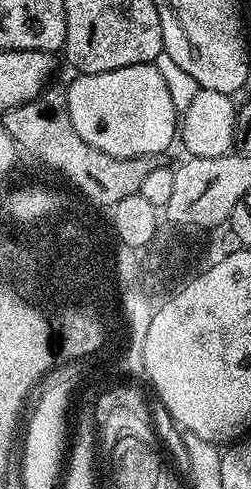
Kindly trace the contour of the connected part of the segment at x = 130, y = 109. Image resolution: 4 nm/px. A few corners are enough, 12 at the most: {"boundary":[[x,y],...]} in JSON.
{"boundary":[[154,63],[79,73],[73,131],[114,157],[176,144]]}

